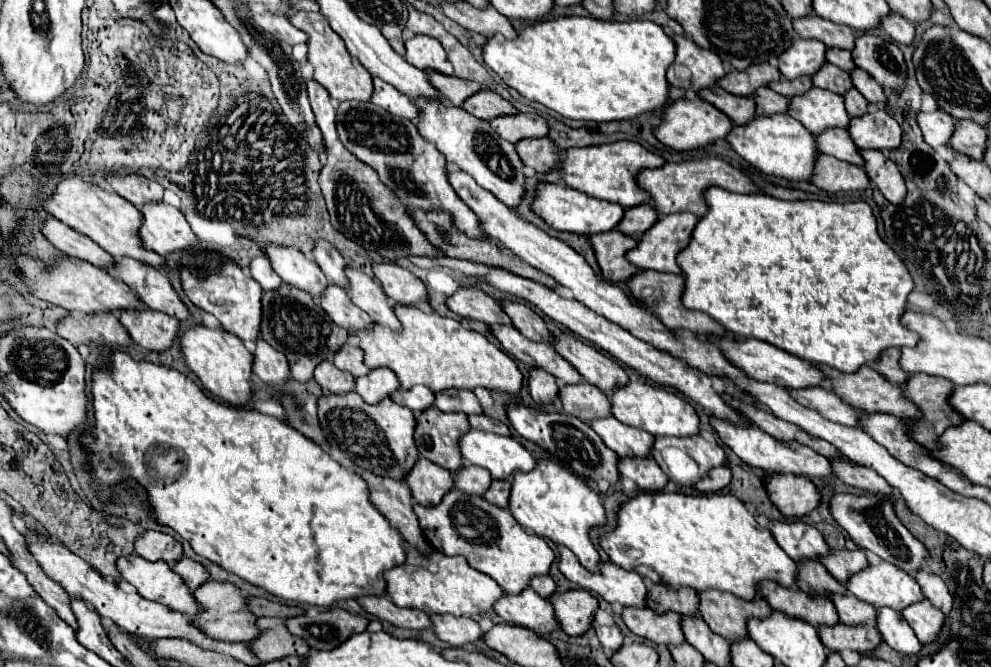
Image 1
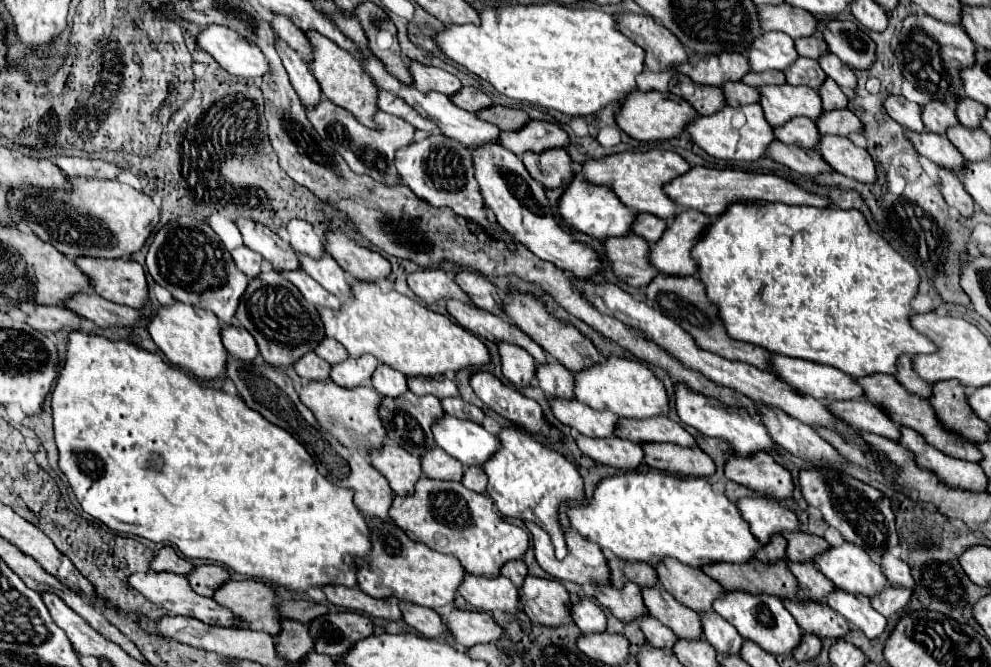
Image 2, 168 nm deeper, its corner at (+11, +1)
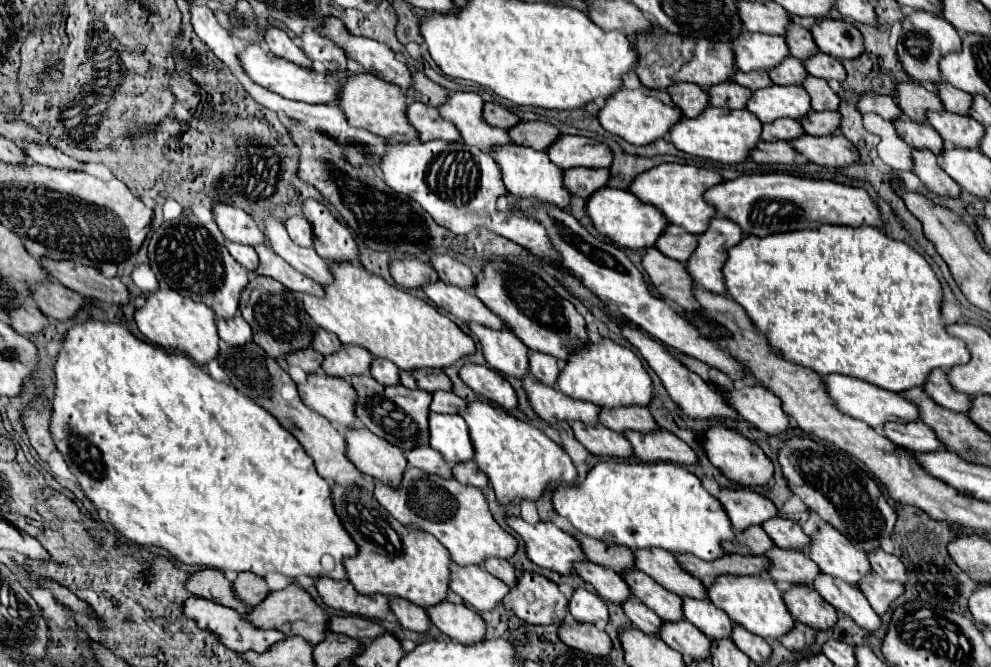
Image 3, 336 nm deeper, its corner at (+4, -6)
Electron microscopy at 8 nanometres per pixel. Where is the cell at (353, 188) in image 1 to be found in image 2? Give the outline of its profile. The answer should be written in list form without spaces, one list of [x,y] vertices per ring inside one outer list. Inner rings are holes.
[[[275,37],[275,49],[283,61],[283,67],[287,69],[295,93],[301,97],[301,101],[305,101],[305,105],[317,105],[317,99],[321,97],[321,89],[309,65],[297,55],[297,51],[289,49],[285,41],[279,41],[279,37]]]

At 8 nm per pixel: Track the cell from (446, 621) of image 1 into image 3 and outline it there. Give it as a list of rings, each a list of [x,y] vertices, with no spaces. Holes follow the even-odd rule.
[[[390,598],[390,606],[392,612],[396,614],[398,622],[406,628],[406,630],[414,630],[414,632],[426,632],[428,626],[432,626],[428,614],[424,608],[410,604],[404,598]]]

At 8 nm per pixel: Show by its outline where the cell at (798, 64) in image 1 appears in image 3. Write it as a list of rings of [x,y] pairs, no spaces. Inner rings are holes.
[[[742,32],[734,40],[736,66],[742,72],[754,72],[756,68],[772,70],[784,58],[788,58],[788,44],[784,36],[770,36],[760,32]]]

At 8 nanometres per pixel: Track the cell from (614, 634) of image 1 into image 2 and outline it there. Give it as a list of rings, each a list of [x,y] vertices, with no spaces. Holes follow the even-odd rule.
[[[587,597],[571,605],[571,617],[575,625],[581,629],[581,633],[601,633],[605,631],[605,625],[607,625],[603,609]]]

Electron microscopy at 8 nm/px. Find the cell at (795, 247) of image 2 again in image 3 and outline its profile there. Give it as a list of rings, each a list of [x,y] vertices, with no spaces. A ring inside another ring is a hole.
[[[830,224],[830,226],[804,228],[804,230],[792,230],[792,232],[776,232],[776,234],[764,236],[764,238],[744,236],[736,246],[728,248],[728,258],[724,262],[722,274],[724,274],[728,296],[734,298],[746,310],[746,314],[750,316],[756,330],[766,336],[766,340],[770,344],[770,352],[772,354],[782,354],[782,358],[786,358],[790,362],[796,362],[800,366],[808,366],[814,372],[818,372],[820,376],[838,372],[838,374],[860,378],[864,382],[870,382],[870,384],[880,386],[880,388],[890,390],[890,392],[900,392],[900,390],[908,390],[908,388],[914,388],[914,386],[922,386],[932,368],[952,368],[952,366],[958,366],[958,364],[966,364],[968,358],[970,358],[964,342],[950,336],[944,330],[946,324],[940,320],[942,286],[940,286],[936,274],[932,272],[930,264],[918,252],[914,252],[910,246],[906,246],[904,242],[888,238],[882,230],[878,230],[874,226],[852,228],[852,226]]]

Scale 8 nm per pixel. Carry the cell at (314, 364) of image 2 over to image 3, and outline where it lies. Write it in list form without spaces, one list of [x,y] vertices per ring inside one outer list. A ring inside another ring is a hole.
[[[308,348],[308,350],[300,350],[300,352],[294,352],[294,354],[288,354],[286,360],[288,360],[290,366],[300,366],[306,374],[312,374],[312,372],[320,372],[322,370],[324,356],[320,356],[314,348]]]

